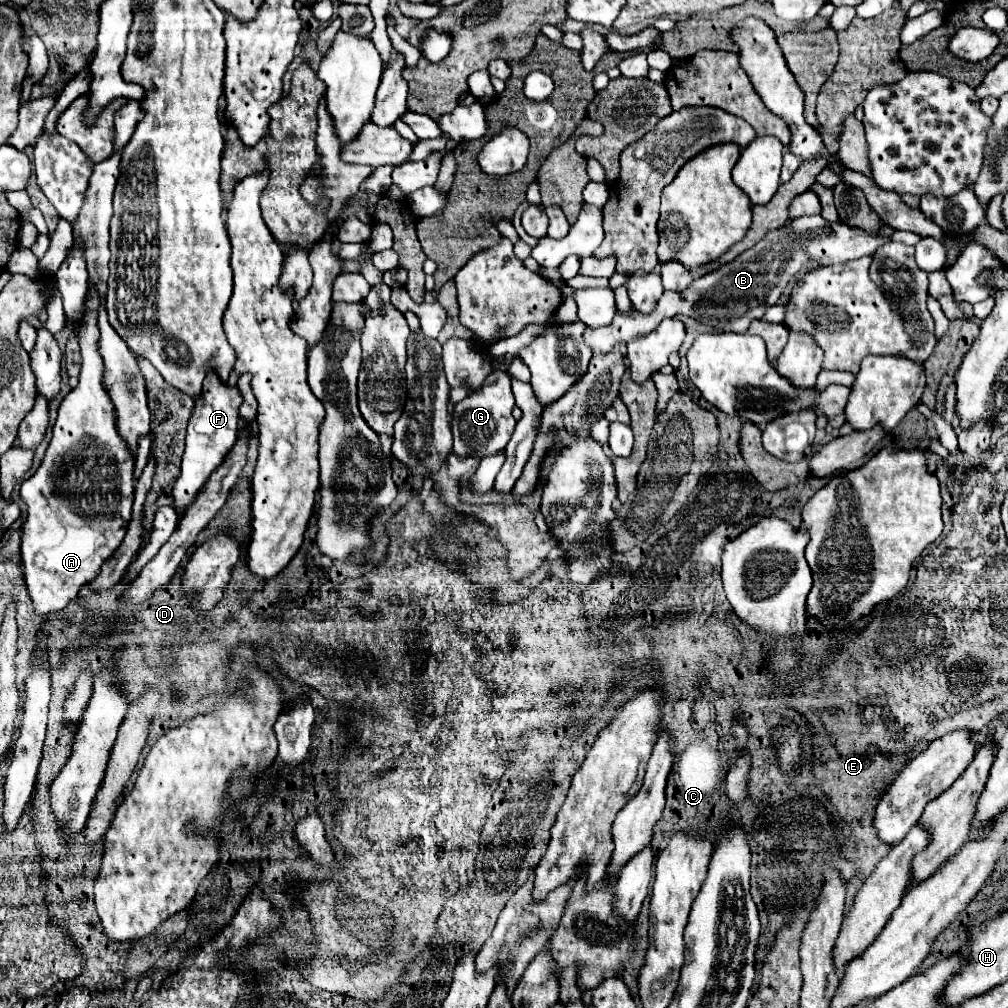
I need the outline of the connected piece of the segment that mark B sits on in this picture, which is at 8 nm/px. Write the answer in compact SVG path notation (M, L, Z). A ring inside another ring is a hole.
M805 216L789 220L783 228L769 232L753 248L739 254L737 260L731 260L729 264L723 264L721 268L693 280L689 288L685 288L685 292L663 292L663 296L657 302L657 308L651 314L631 312L627 290L625 286L619 286L615 290L617 314L613 324L603 328L587 328L585 340L595 354L609 352L615 346L615 342L625 344L637 336L645 336L653 332L663 318L673 316L689 316L699 322L707 322L719 332L747 332L751 320L755 320L755 316L761 318L765 310L779 300L783 288L803 270L803 266L807 266L807 262L819 262L821 266L829 266L869 256L881 244L887 244L893 232L895 228L883 224L877 234L867 234L861 232L861 228L827 222L823 220L823 216Z

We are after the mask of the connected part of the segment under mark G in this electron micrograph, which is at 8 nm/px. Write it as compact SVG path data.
M491 372L485 378L485 384L481 384L481 392L471 392L467 398L455 404L451 430L453 430L453 454L457 456L489 456L497 454L505 448L505 444L513 436L515 418L511 416L511 410L515 406L513 392L511 392L511 380L507 372Z

